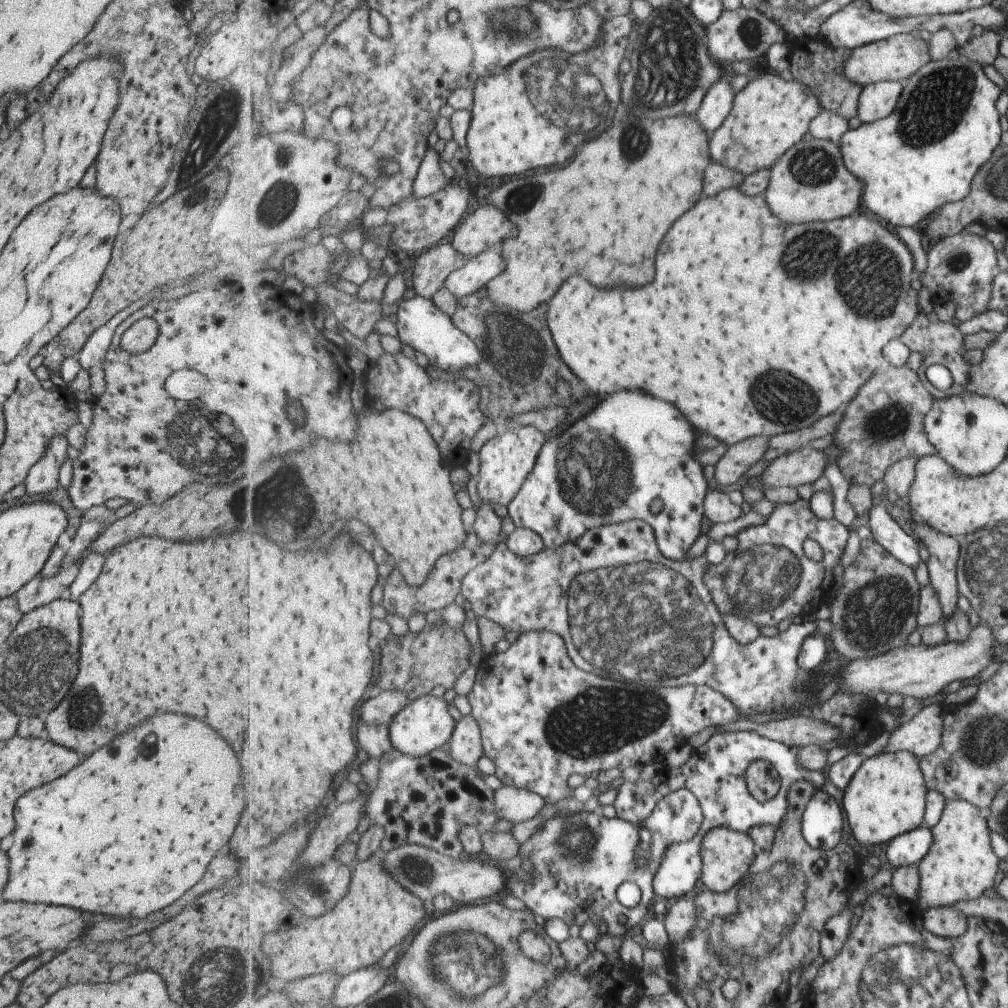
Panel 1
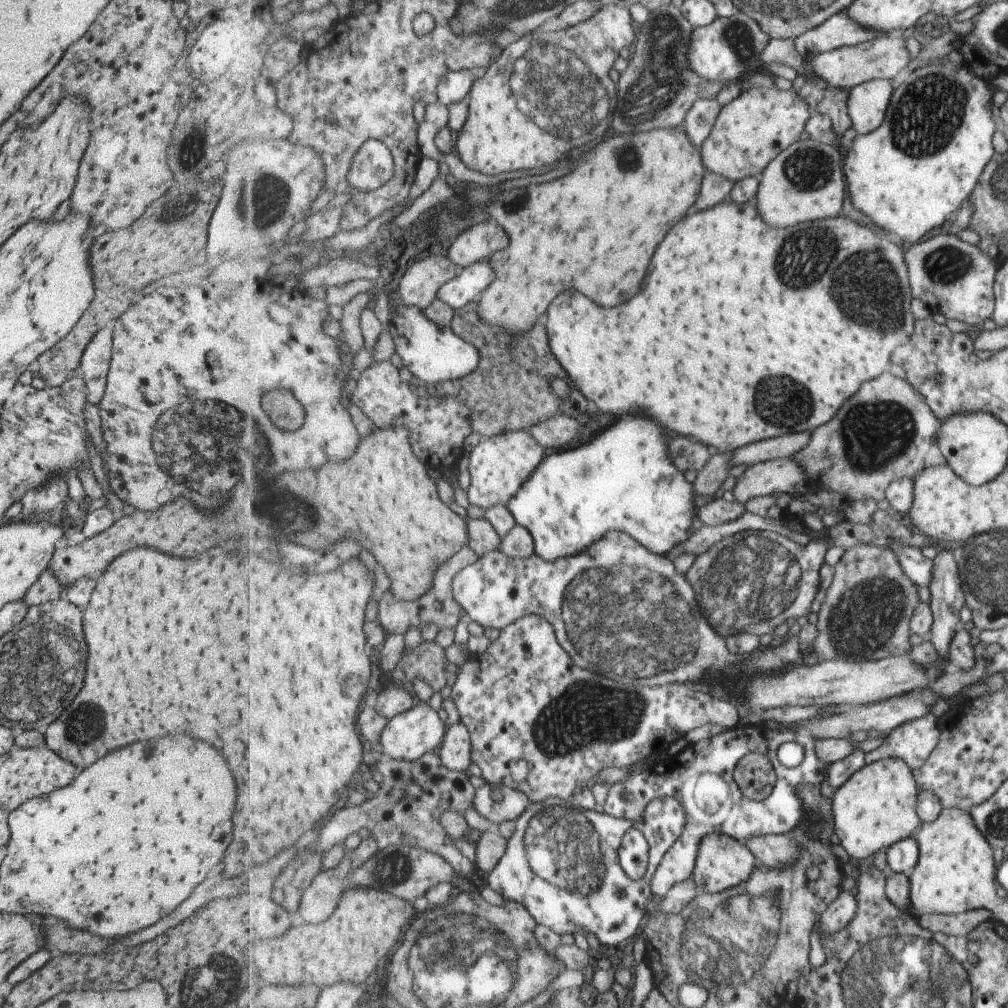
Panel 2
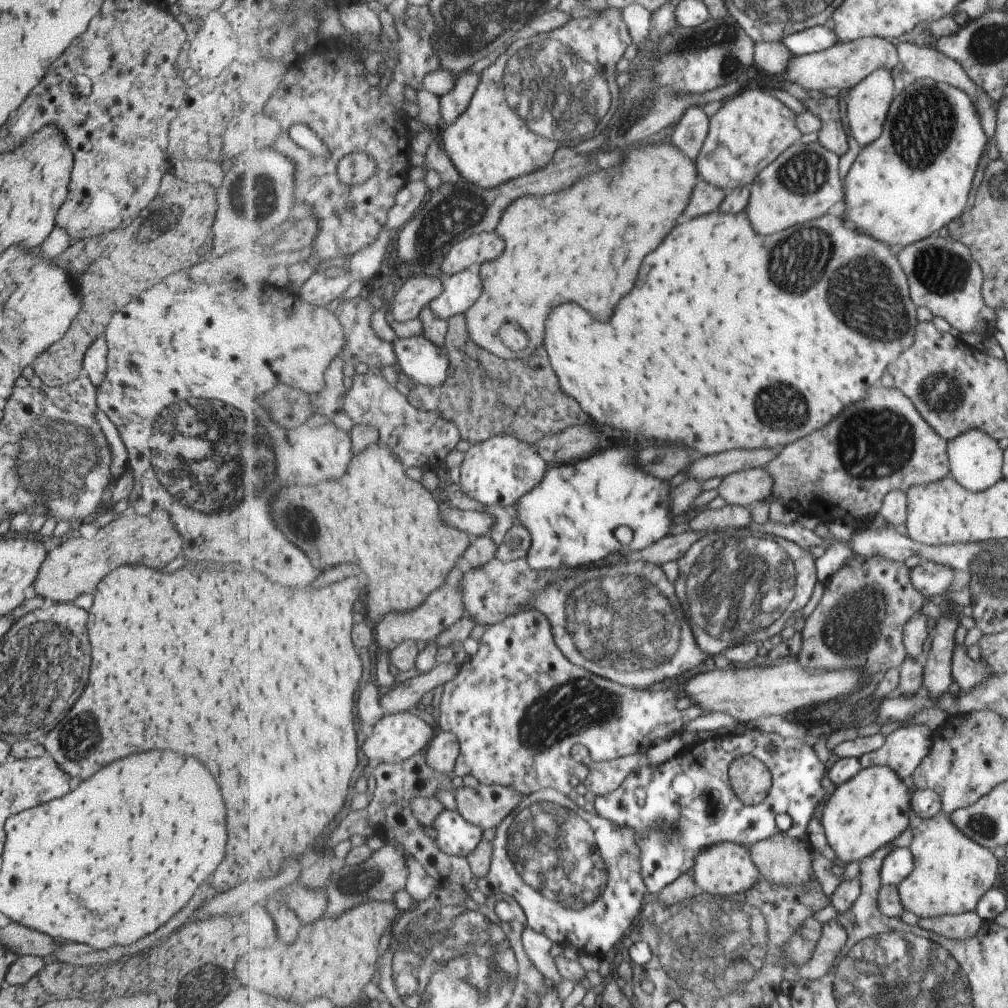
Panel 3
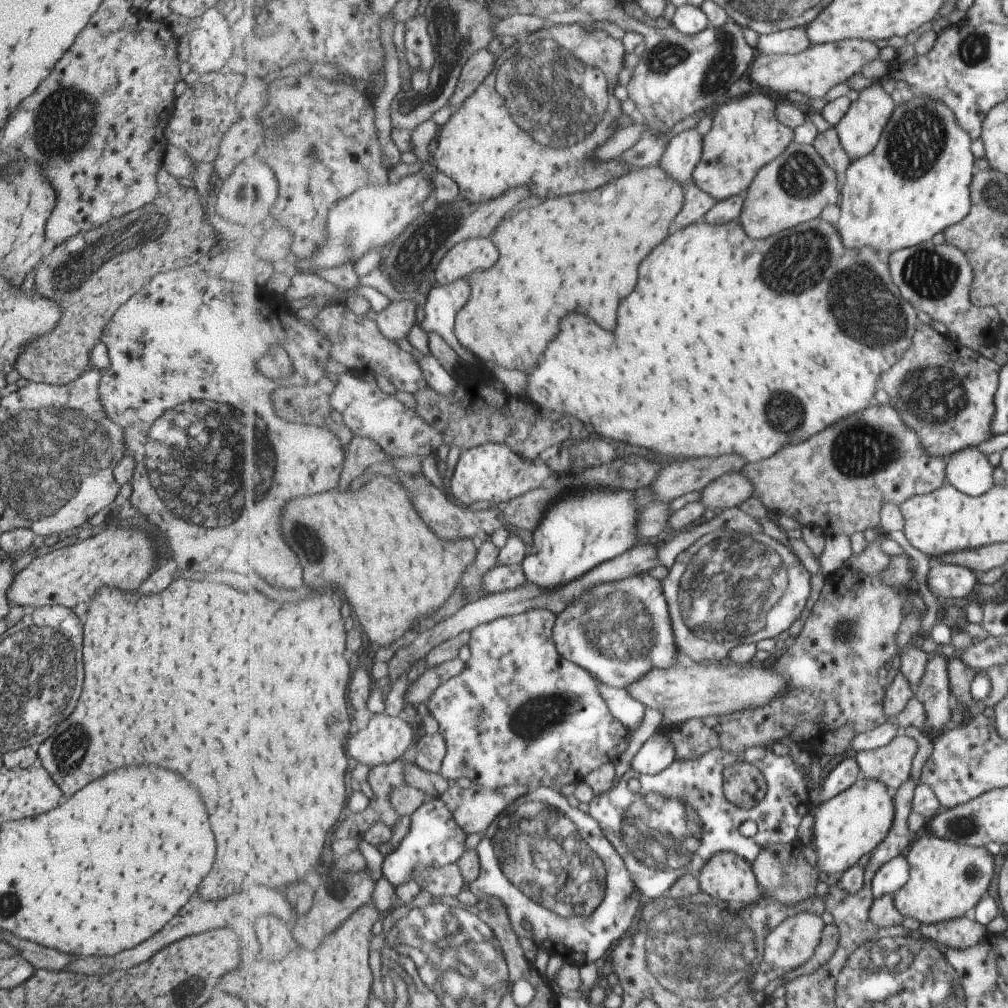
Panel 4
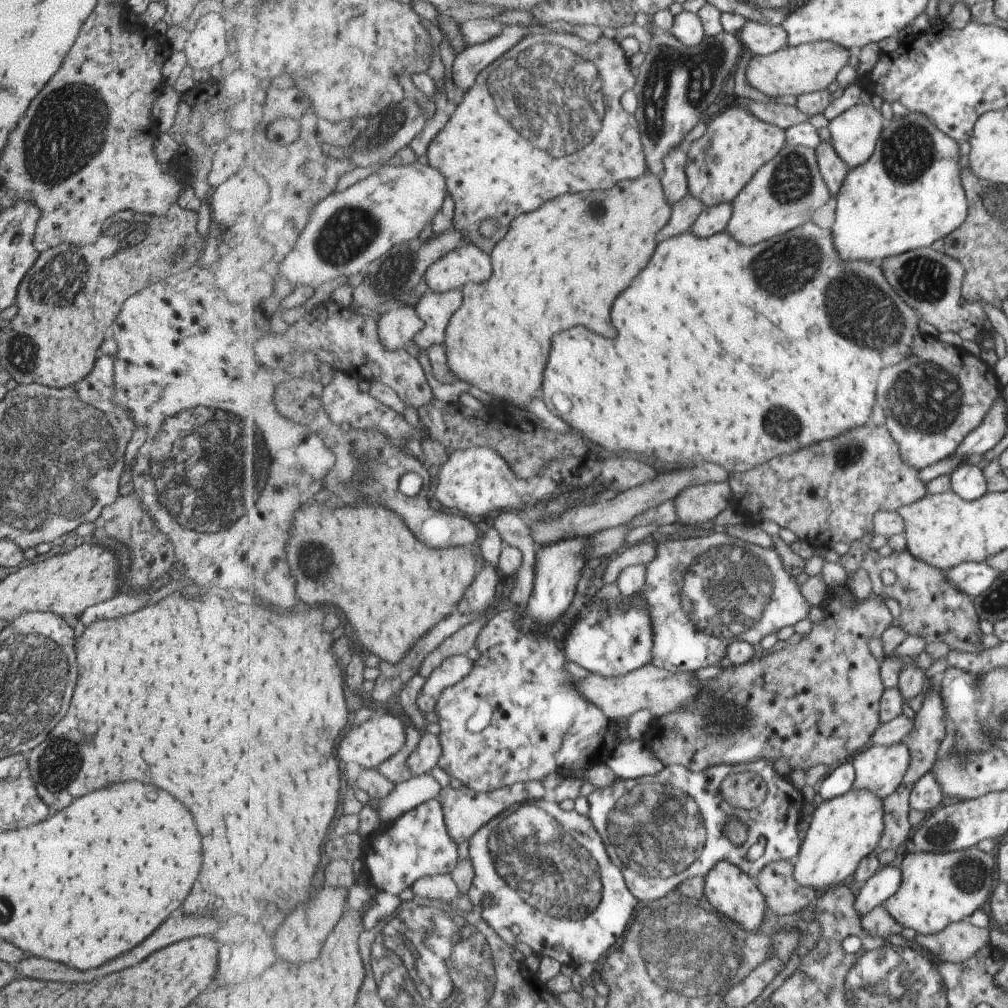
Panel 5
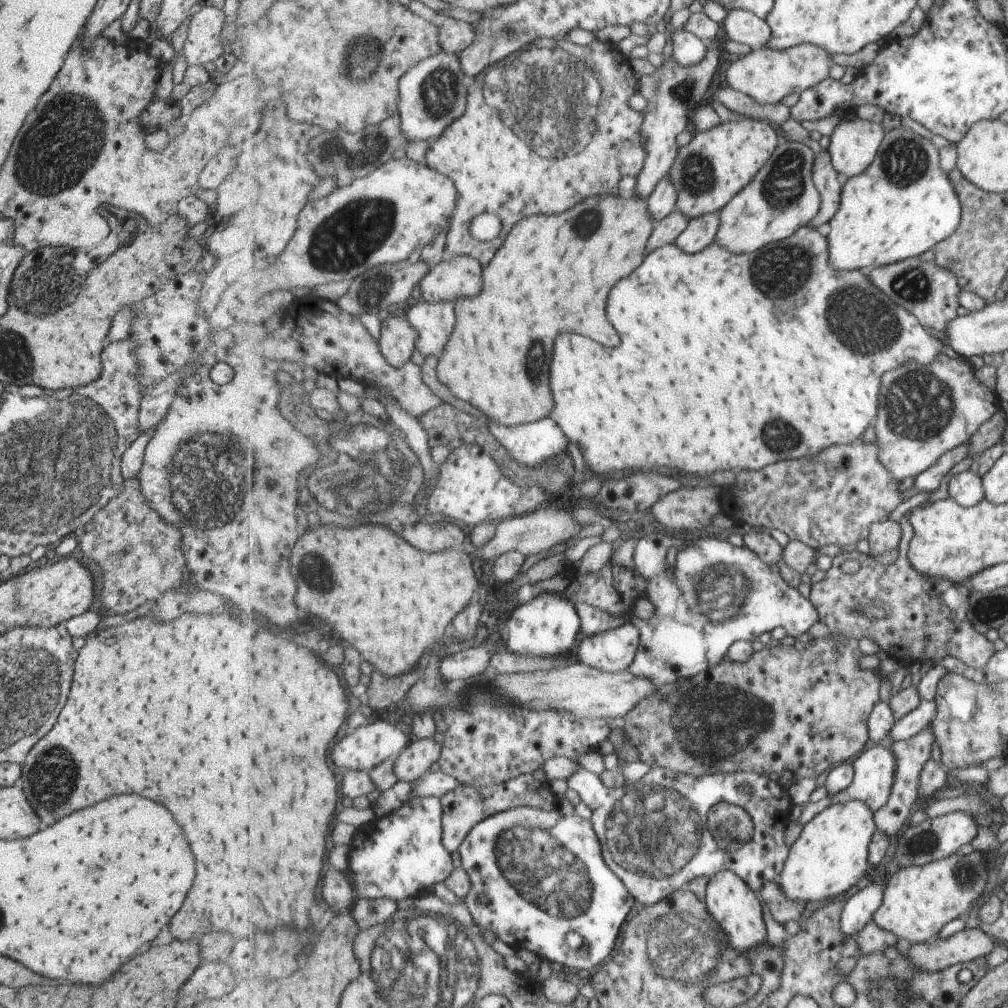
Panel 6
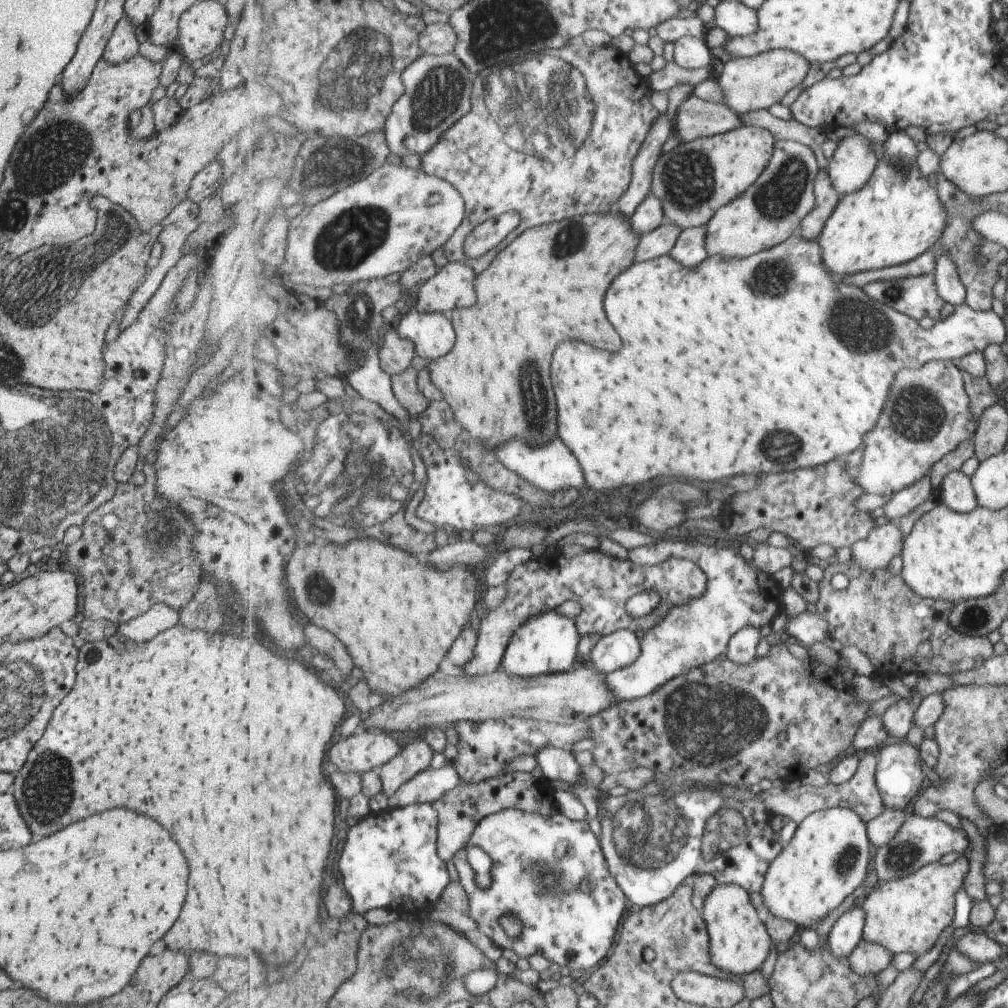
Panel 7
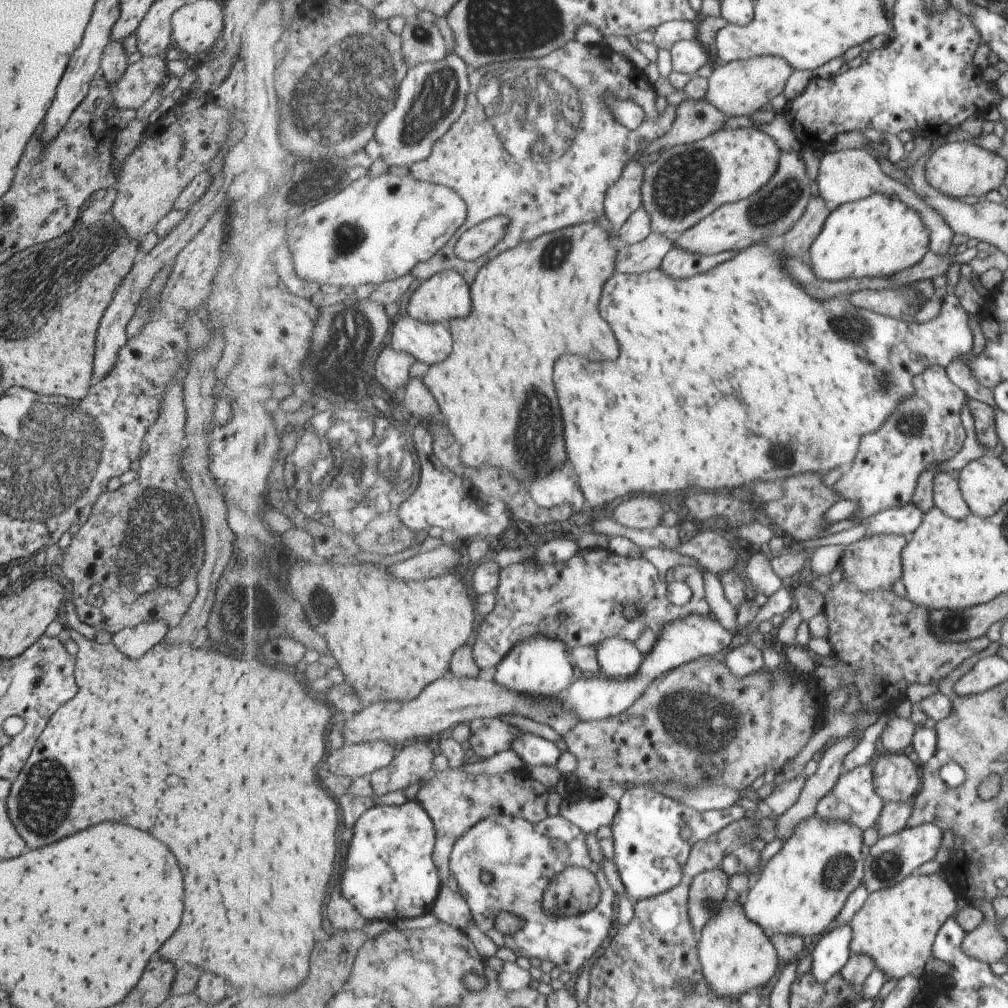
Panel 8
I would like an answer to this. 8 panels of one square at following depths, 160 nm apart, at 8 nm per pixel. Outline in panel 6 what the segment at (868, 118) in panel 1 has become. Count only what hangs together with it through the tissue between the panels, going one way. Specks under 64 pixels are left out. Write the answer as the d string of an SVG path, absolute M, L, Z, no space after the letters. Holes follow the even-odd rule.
M858 117L845 119L834 128L828 151L844 182L870 168L887 133L881 124Z

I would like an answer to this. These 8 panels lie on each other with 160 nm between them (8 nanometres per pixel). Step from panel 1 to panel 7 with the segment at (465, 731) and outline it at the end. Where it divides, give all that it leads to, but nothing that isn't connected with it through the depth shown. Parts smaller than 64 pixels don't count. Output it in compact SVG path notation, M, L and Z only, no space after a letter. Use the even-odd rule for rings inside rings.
M422 737L408 744L395 759L379 769L383 792L391 798L406 782L416 774L431 769L434 748Z

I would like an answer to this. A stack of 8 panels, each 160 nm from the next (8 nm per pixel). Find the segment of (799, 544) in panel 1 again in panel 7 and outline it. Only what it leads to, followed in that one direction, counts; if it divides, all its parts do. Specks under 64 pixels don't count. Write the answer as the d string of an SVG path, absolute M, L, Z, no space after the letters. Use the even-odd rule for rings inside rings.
M664 536L658 537L658 543L636 547L629 550L629 558L635 564L651 566L665 562L673 556L681 556L684 559L694 560L704 566L708 574L708 590L701 596L690 600L684 605L671 607L667 616L652 629L647 630L641 639L642 651L640 658L631 666L616 670L606 676L608 685L616 694L616 702L624 700L640 699L655 692L670 680L680 676L687 676L689 672L696 668L703 667L704 664L712 663L719 659L721 655L728 652L731 639L740 630L747 627L763 628L765 624L771 624L771 620L778 614L784 613L783 588L773 578L755 564L747 564L747 560L734 549L727 548L726 544L703 544L690 543L690 540L666 540ZM803 611L799 616L787 616L785 628L803 646L823 642L830 636L827 619L818 612Z

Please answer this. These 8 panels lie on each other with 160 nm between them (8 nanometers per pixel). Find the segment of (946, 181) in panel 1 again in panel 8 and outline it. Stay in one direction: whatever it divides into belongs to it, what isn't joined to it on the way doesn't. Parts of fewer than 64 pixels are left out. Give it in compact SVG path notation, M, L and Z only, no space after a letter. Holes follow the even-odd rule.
M875 193L852 203L832 208L821 234L810 248L811 266L816 275L828 281L887 277L919 263L927 253L927 228L917 210L885 193Z

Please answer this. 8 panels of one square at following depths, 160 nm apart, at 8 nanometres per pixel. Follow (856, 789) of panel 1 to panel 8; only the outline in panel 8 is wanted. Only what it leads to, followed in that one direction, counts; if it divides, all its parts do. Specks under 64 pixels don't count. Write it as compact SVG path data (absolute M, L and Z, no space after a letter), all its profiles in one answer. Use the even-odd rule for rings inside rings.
M817 812L811 818L802 820L795 828L792 837L780 851L770 858L761 873L761 880L754 883L743 899L747 916L760 924L764 931L801 935L806 942L809 936L826 934L835 925L835 918L843 910L851 892L864 880L866 857L863 849L863 829L851 821L841 819L822 819Z

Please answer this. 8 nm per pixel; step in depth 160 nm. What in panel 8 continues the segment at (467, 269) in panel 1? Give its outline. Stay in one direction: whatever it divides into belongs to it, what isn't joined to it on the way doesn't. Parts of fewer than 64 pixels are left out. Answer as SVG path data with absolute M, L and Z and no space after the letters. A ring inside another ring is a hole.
M409 314L400 317L394 323L390 336L390 346L399 352L412 354L416 360L424 362L429 366L447 360L449 354L453 352L453 336L451 336L447 324L426 323L425 321L413 318Z

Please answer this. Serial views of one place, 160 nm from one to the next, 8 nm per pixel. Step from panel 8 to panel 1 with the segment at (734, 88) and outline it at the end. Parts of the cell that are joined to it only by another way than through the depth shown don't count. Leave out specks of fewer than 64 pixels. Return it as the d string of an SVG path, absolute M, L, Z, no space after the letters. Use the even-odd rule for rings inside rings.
M898 34L854 49L853 54L846 63L845 72L851 80L857 81L866 87L871 83L881 81L906 82L909 76L929 62L931 60L927 42L916 34Z

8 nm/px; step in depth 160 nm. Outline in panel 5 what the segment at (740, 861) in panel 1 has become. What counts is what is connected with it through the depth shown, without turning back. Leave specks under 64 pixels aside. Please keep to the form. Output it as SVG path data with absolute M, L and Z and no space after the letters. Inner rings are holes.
M725 859L717 863L705 877L706 897L709 902L722 913L736 920L746 931L752 933L762 927L764 918L769 911L766 896L761 892L757 880L741 866Z

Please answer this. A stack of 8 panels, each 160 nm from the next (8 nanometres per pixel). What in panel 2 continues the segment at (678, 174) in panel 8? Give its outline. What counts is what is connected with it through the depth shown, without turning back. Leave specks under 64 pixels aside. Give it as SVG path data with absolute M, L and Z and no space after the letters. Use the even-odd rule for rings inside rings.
M775 86L747 89L723 107L712 134L703 143L705 166L735 182L759 177L781 152L806 136L811 118L811 104L795 87L788 90Z

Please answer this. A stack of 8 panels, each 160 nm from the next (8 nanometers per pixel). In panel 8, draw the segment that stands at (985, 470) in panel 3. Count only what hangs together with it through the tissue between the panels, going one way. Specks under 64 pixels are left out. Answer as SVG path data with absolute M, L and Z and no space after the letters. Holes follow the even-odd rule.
M941 472L934 477L934 503L941 512L955 520L964 519L970 508L965 502L958 480L951 478L951 474Z

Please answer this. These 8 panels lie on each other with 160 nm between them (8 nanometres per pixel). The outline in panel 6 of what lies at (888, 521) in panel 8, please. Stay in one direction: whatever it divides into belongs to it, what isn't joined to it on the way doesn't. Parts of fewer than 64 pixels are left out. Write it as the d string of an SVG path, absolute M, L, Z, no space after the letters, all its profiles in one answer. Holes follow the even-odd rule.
M967 441L939 456L929 468L915 476L912 487L917 494L934 492L935 488L939 486L940 478L943 478L945 473L951 470L959 460L963 460L967 456L965 448L967 448Z

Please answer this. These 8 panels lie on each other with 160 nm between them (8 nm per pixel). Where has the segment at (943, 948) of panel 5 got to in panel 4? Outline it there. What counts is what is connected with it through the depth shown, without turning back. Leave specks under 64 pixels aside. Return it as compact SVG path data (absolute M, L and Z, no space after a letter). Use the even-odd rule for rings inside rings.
M960 916L943 923L920 923L918 930L943 946L958 949L975 946L985 934L985 928L971 916Z

